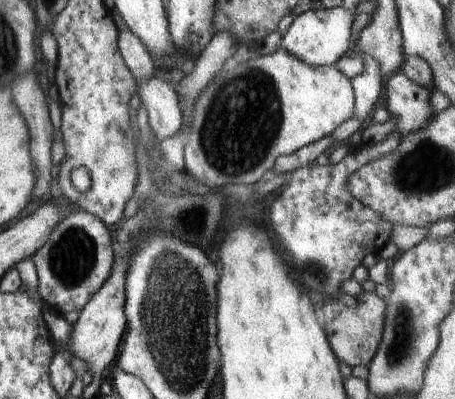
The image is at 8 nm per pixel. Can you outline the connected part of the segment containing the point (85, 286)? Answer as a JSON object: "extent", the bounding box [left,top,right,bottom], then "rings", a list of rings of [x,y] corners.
{"extent":[33,210,115,314],"rings":[[[69,210],[33,260],[39,278],[38,293],[43,302],[60,314],[72,310],[80,312],[102,288],[115,264],[111,232],[90,213]]]}

